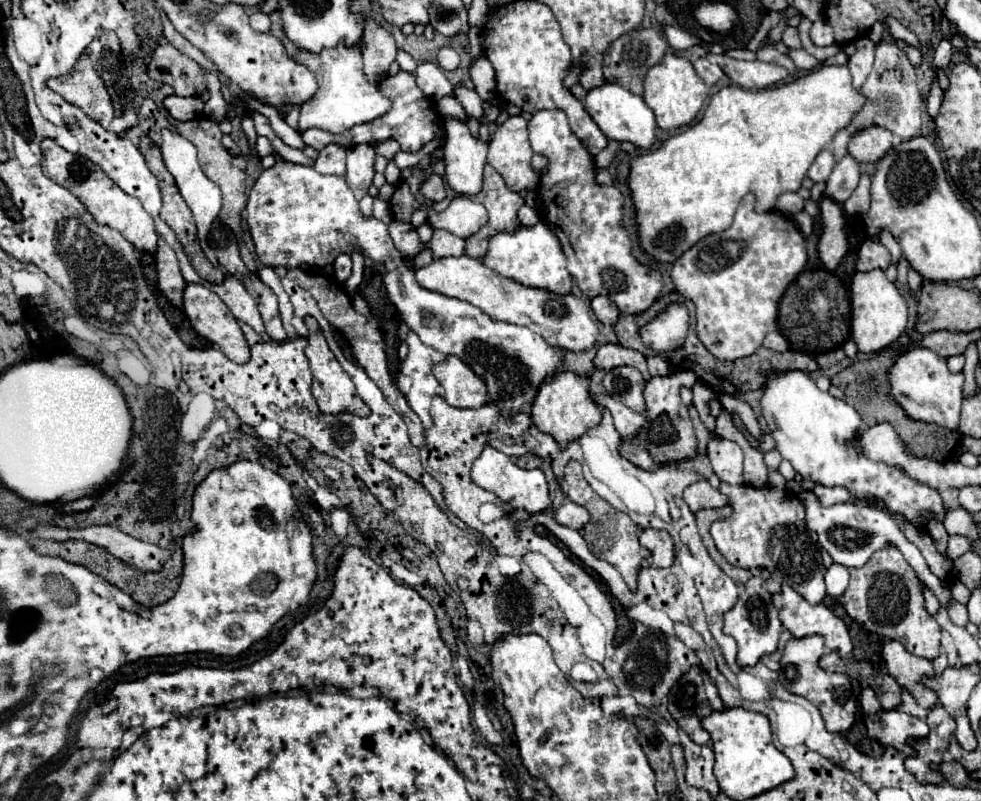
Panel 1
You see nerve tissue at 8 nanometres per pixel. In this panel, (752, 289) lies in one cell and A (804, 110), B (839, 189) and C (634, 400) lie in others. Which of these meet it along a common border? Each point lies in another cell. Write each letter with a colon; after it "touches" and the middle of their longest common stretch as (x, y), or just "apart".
A: touches (729, 225)
B: apart
C: apart

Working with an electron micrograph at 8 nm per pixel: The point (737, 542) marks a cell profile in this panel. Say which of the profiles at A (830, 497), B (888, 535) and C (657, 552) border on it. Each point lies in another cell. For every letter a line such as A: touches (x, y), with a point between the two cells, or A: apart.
A: apart
B: touches (806, 521)
C: apart

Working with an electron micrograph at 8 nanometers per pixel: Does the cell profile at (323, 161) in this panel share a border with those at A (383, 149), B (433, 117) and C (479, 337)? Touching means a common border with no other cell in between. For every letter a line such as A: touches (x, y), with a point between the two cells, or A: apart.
A: apart
B: touches (334, 143)
C: touches (326, 174)

